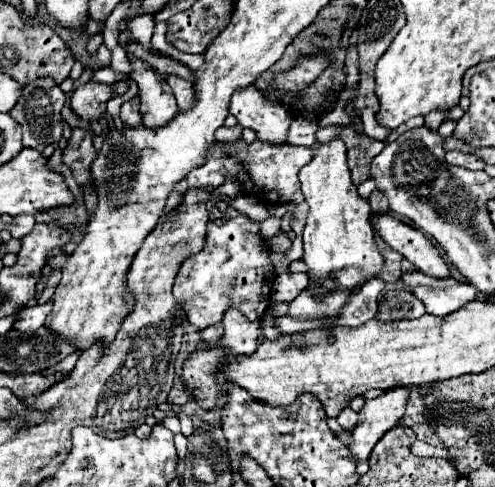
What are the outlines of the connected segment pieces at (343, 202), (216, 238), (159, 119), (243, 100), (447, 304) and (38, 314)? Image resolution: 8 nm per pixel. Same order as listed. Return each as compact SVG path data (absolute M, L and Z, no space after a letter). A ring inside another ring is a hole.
M333 139L323 145L313 145L311 161L299 171L301 191L309 205L307 223L303 231L305 265L309 271L309 287L289 303L291 317L313 317L329 315L335 317L337 311L351 297L351 291L365 279L371 279L383 267L383 257L375 245L375 233L369 223L369 201L359 197L357 185L351 181L351 171L347 165L347 147L341 139ZM321 277L331 277L339 289L325 295L321 301L315 299L317 291L323 289Z
M237 209L235 215L223 225L209 221L203 251L183 263L173 287L173 295L183 303L191 325L199 329L215 325L223 319L223 313L229 307L237 307L251 321L265 315L277 273L271 261L271 251L265 245L265 239L261 239L259 225L261 221L251 221Z
M127 53L127 57L131 63L129 75L139 85L139 113L143 115L143 125L151 129L167 125L179 109L171 87L163 81L157 69L151 69L151 65L147 65L145 61L139 61L131 53Z
M247 87L235 91L229 113L237 117L241 127L253 129L259 141L273 145L287 143L287 129L293 121L289 107L267 101L259 89Z
M419 271L405 273L401 281L411 287L411 291L423 301L427 313L445 315L463 307L467 301L477 299L475 287L471 283L461 283L457 279L437 279L427 277Z
M51 301L45 305L35 305L35 307L23 307L19 311L19 317L15 321L15 329L21 333L33 333L45 323L45 317L51 313Z

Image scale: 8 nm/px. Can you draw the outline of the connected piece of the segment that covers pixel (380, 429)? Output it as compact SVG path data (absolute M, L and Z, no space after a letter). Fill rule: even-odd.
M395 387L383 393L377 399L365 401L363 411L359 413L359 423L351 431L353 443L349 451L357 459L367 459L375 443L395 425L399 425L401 417L405 415L405 405L409 401L407 387Z

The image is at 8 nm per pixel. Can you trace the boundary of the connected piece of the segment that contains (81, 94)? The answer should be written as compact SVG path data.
M89 81L71 93L71 107L81 119L97 121L105 113L111 97L115 97L115 89L111 85Z

